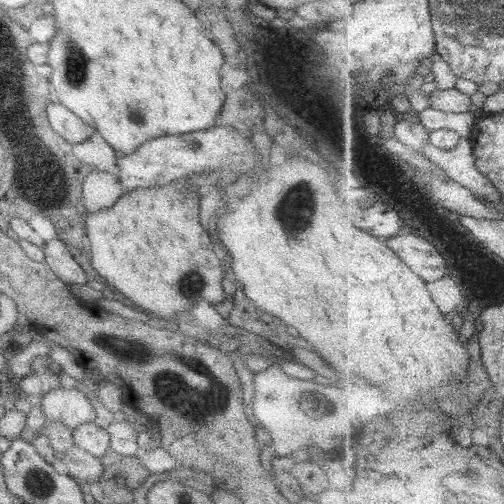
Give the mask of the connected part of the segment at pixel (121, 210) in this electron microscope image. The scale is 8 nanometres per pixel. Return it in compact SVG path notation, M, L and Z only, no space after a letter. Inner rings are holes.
M186 177L165 186L134 188L109 210L84 216L81 232L88 237L90 268L119 290L126 304L155 318L170 320L171 314L184 314L198 300L215 305L225 298L222 274L226 265L215 258L211 240L199 226L195 184L199 182ZM187 183L194 192L185 191Z

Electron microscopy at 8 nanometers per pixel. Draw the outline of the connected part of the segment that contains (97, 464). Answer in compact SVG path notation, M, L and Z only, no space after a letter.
M72 446L60 455L62 463L69 470L68 474L75 480L85 480L87 483L100 480L103 464L100 459L87 454L84 450Z

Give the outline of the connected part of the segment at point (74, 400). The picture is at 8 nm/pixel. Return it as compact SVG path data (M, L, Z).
M74 387L58 388L42 394L40 411L45 418L44 426L58 420L65 428L75 430L80 424L92 422L95 411L89 401Z

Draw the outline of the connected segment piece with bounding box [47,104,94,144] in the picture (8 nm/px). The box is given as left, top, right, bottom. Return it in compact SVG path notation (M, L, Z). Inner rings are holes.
M61 104L47 106L47 120L51 124L51 130L55 130L63 140L67 140L71 144L88 140L94 132L88 124L83 124L75 114L71 114Z

